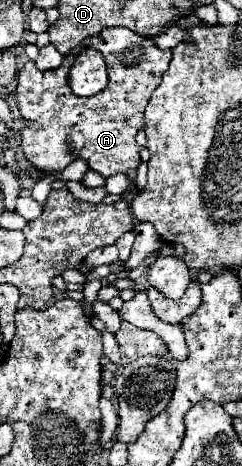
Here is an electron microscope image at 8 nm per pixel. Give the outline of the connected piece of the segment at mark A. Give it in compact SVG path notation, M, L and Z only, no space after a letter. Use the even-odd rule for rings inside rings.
M122 27L104 29L84 39L80 45L64 57L58 69L42 73L36 69L34 61L28 61L20 69L16 101L26 121L22 129L22 151L26 159L42 171L62 171L80 157L102 177L136 169L142 163L136 133L144 129L144 109L170 65L172 51L156 49L152 39L138 37L132 29ZM84 47L98 49L108 67L108 87L92 97L76 97L68 87L68 71Z

